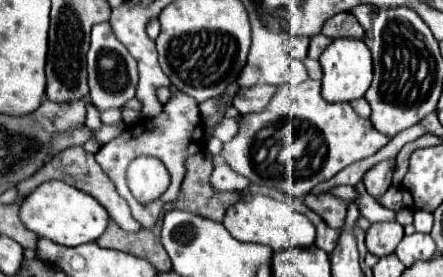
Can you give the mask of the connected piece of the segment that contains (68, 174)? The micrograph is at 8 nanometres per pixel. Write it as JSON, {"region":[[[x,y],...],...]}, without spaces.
{"region":[[[75,145],[75,147],[67,147],[67,149],[59,151],[49,163],[45,163],[39,169],[39,173],[35,173],[33,177],[29,177],[29,179],[25,179],[25,181],[21,181],[17,185],[19,197],[25,197],[27,193],[31,193],[31,189],[35,189],[37,185],[41,185],[43,181],[49,181],[49,179],[61,179],[61,181],[65,181],[65,183],[69,183],[69,185],[73,185],[73,187],[89,193],[91,197],[95,197],[107,209],[107,213],[111,213],[111,219],[115,219],[115,223],[121,229],[125,229],[125,231],[139,231],[139,223],[133,221],[127,201],[123,201],[123,197],[119,197],[113,181],[103,173],[103,169],[99,169],[99,163],[95,161],[95,155],[89,153],[89,151],[85,151],[83,147]]]}

